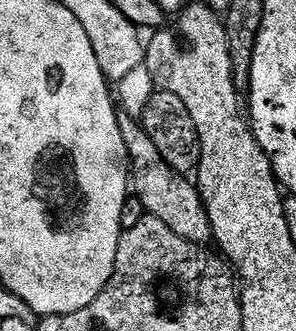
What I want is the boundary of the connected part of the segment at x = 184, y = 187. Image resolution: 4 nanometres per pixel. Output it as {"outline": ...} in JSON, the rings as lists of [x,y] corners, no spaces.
{"outline":[[[119,113],[118,123],[120,124],[120,136],[124,136],[124,148],[128,159],[128,178],[132,183],[133,197],[138,198],[140,204],[144,204],[149,217],[164,220],[164,224],[168,224],[168,228],[172,228],[172,232],[176,232],[176,236],[184,236],[184,240],[189,242],[209,243],[213,239],[214,232],[197,185],[187,175],[178,174],[164,160],[164,156],[160,156],[160,148],[156,148],[156,144],[152,144],[152,136],[148,136],[148,132],[143,128],[139,119]]]}

